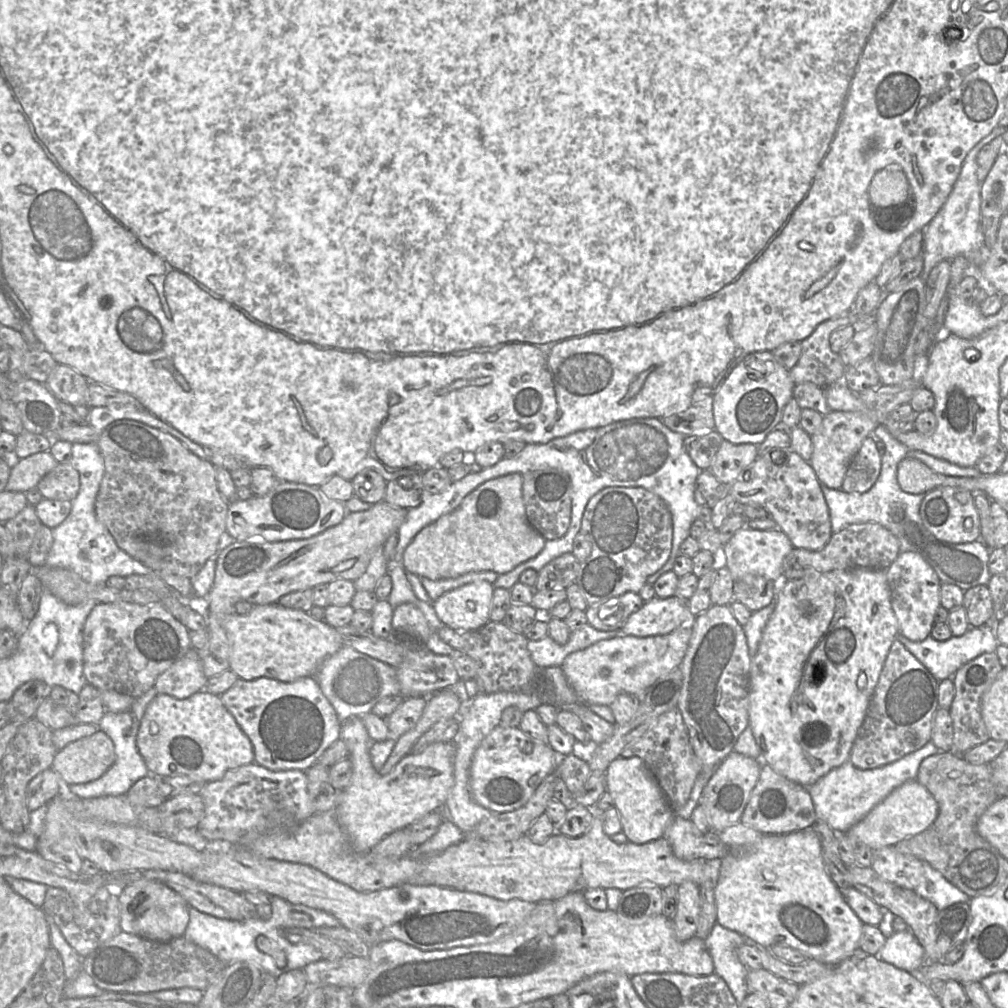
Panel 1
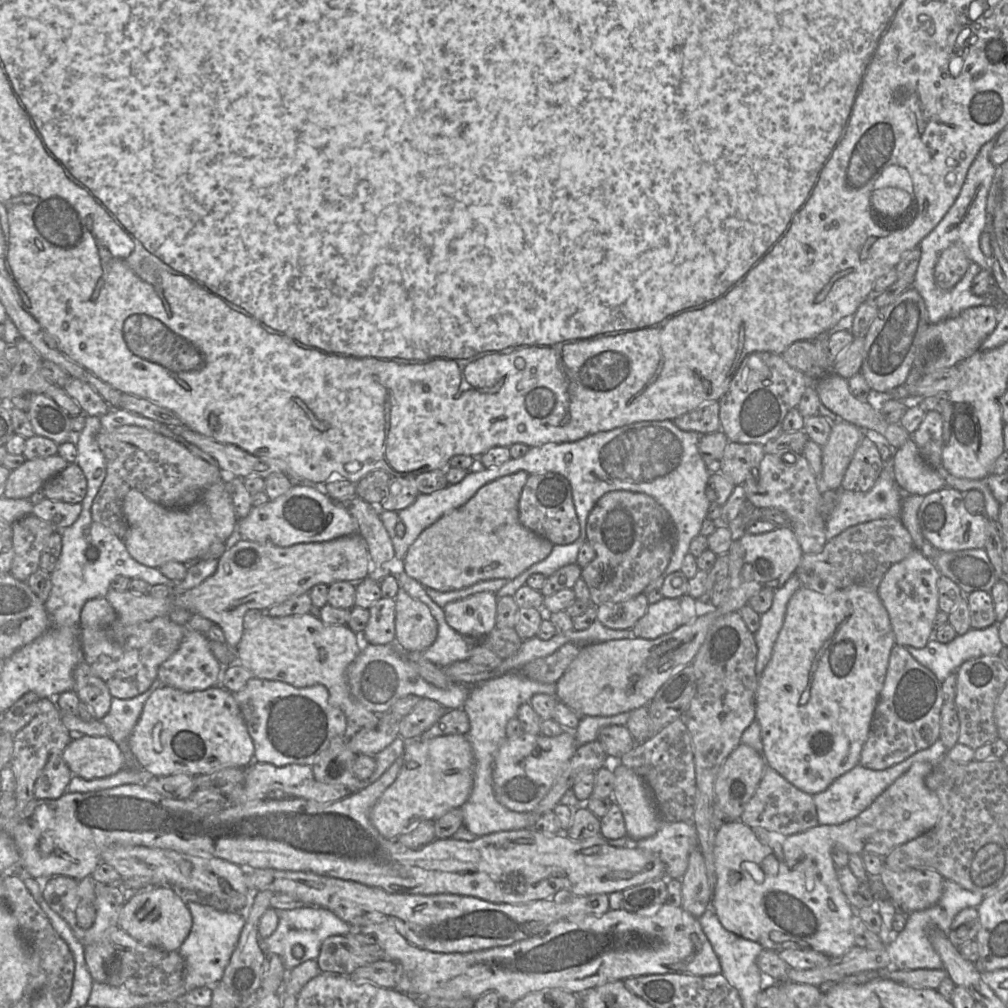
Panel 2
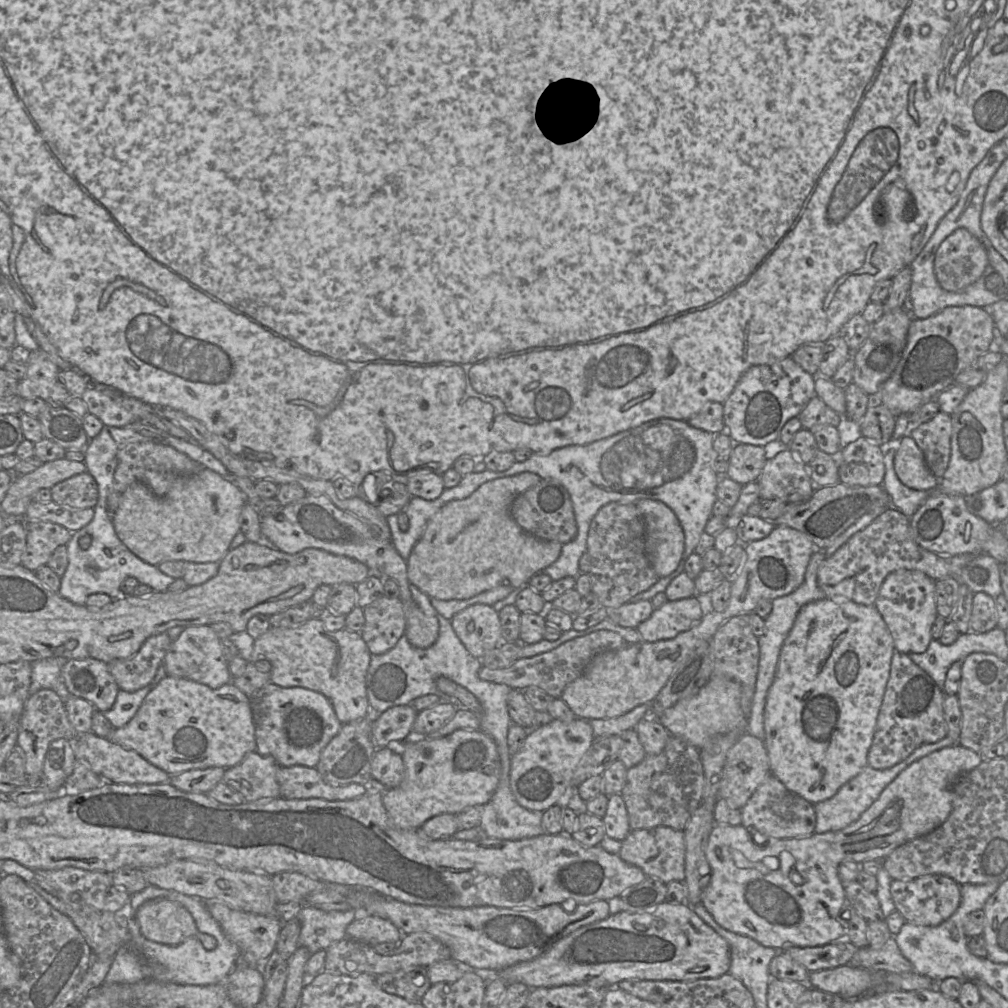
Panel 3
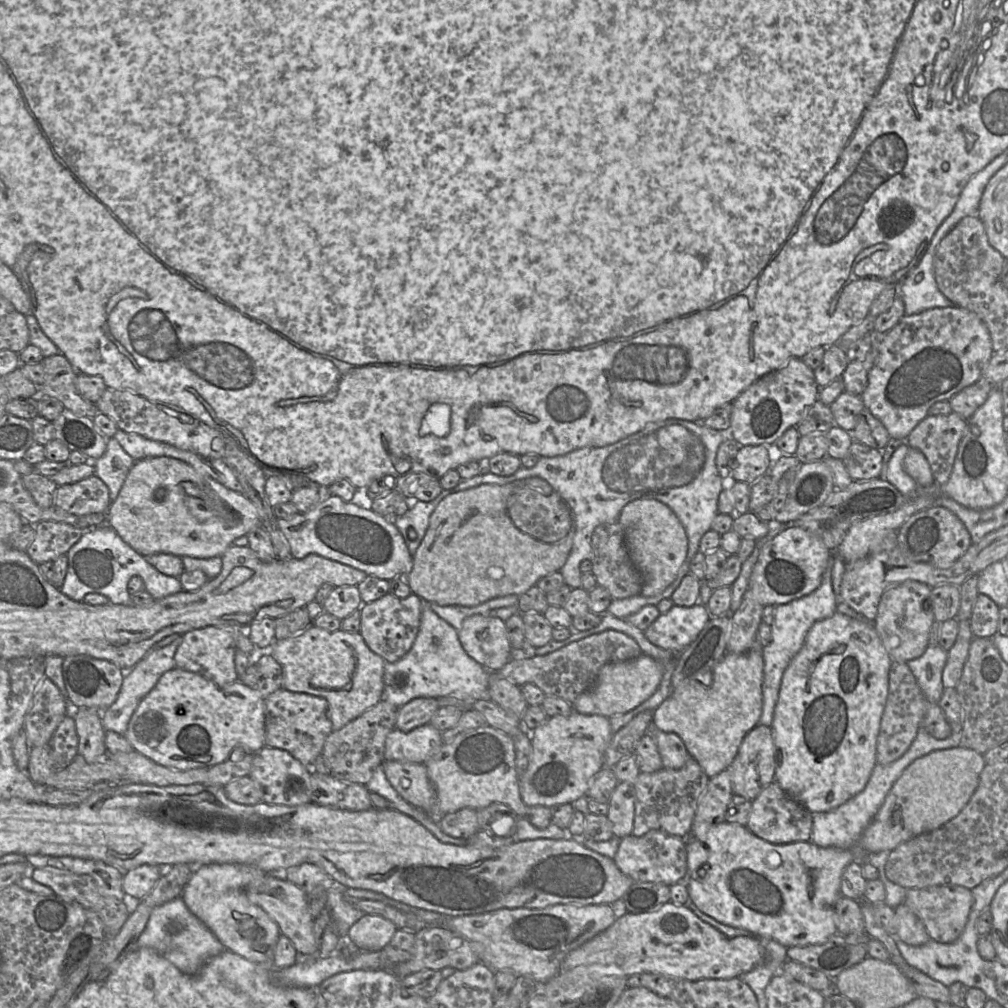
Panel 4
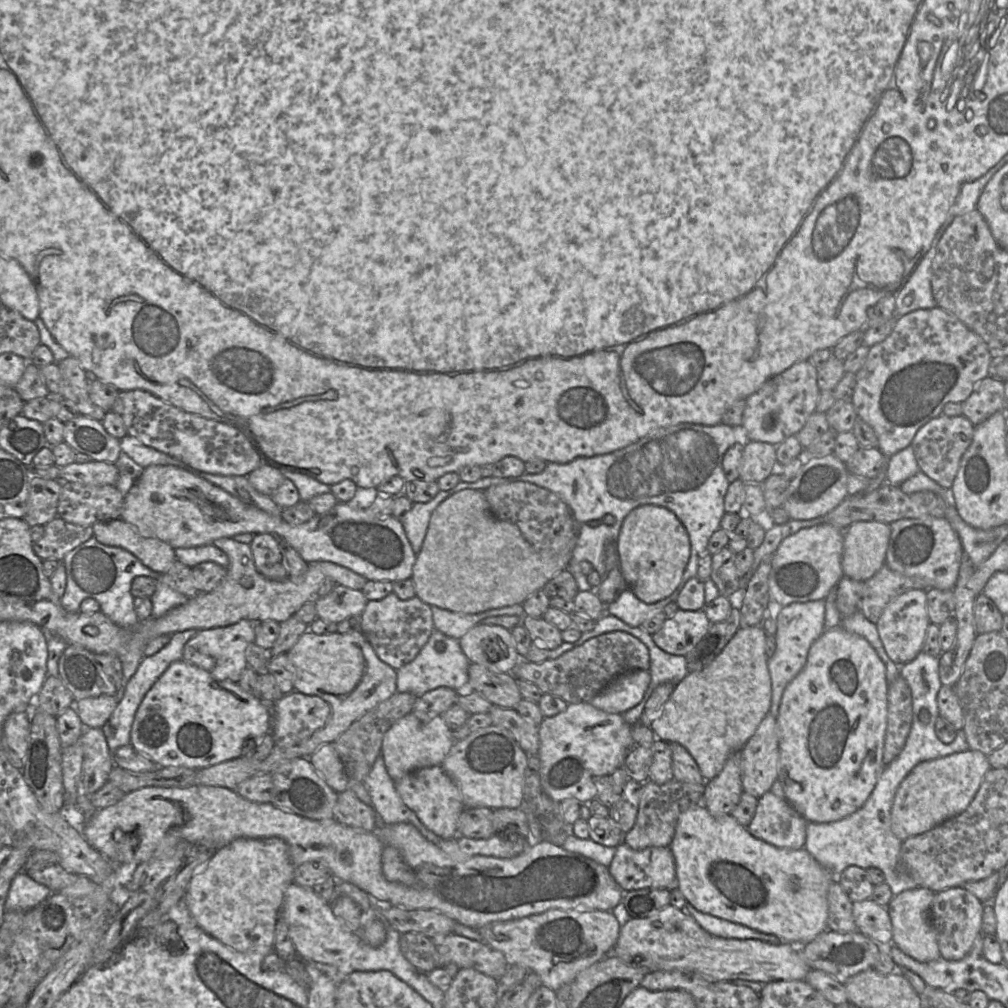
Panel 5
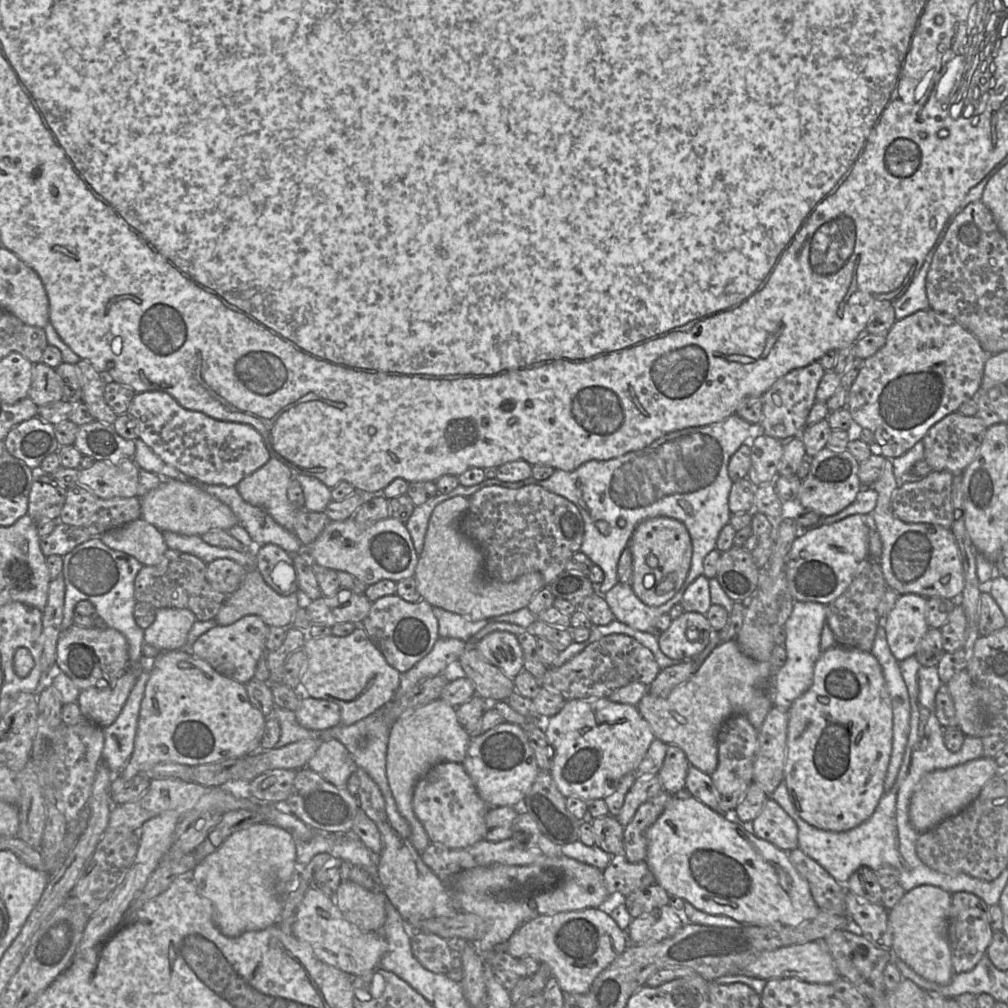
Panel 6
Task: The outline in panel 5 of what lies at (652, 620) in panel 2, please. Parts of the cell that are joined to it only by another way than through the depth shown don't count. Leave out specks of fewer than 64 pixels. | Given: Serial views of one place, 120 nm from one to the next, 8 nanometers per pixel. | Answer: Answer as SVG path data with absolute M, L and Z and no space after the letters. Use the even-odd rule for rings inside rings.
M681 610L668 617L662 628L652 635L655 644L663 651L685 656L702 640L710 627L703 610Z

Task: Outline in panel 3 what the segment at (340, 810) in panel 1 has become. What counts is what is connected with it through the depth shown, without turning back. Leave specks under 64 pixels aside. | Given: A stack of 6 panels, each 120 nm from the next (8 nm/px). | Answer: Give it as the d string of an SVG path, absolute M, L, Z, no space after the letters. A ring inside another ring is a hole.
M455 730L441 739L416 737L402 747L405 775L396 788L383 793L382 802L392 825L416 830L441 814L455 814L492 798L500 779L501 762L494 740L482 730Z

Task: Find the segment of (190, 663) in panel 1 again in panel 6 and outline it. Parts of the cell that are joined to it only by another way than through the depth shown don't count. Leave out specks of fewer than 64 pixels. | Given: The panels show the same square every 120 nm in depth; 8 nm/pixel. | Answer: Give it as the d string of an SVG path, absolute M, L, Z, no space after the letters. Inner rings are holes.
M246 615L236 622L229 625L217 625L204 634L202 634L192 644L191 653L207 663L209 663L217 672L232 678L238 682L246 684L255 674L259 659L266 652L266 640L269 632L269 626L257 615Z

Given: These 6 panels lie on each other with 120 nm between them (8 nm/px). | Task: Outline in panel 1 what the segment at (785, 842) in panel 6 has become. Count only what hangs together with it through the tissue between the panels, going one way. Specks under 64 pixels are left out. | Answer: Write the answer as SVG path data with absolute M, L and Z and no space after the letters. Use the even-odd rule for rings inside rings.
M764 764L740 822L763 834L788 834L810 829L816 820L817 816L808 787L803 787L779 775L768 764Z

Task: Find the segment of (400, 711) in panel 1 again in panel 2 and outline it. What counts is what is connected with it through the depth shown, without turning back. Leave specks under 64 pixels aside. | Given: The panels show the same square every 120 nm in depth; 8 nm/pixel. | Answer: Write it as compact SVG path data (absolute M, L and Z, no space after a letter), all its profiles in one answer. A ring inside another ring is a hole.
M421 698L413 710L402 717L399 726L399 737L402 739L419 738L446 712L447 709L438 702Z

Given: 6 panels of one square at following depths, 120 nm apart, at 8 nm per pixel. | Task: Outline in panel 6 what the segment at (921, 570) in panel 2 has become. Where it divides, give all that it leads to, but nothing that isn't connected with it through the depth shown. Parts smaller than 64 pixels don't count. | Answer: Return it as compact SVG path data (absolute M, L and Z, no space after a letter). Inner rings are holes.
M918 594L900 595L882 620L889 648L898 662L915 655L930 626L926 619L927 598Z

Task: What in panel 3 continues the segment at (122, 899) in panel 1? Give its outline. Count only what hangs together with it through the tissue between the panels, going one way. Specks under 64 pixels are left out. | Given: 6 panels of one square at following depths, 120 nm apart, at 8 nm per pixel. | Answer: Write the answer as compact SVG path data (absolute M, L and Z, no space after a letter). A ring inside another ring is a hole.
M165 898L144 902L136 910L135 918L142 935L160 944L178 945L198 933L189 911Z

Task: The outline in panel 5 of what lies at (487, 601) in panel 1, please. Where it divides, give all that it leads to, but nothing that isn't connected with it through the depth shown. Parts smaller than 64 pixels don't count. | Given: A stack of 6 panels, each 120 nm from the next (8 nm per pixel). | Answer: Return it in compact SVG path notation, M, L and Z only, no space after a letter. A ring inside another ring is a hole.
M477 624L460 640L470 663L477 663L502 673L511 673L521 661L510 630L501 626Z

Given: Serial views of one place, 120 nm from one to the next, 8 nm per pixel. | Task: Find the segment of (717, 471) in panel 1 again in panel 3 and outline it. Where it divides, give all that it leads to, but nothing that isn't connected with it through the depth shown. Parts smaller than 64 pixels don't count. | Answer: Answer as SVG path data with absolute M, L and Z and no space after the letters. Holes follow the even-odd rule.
M735 444L727 477L741 485L755 482L760 477L767 459L767 451L762 446Z

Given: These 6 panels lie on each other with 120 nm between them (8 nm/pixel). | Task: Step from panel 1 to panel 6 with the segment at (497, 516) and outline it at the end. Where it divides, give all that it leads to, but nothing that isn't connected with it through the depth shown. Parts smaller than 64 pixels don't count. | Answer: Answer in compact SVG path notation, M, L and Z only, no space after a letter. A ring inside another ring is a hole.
M459 495L443 501L432 511L423 549L414 571L421 598L432 607L442 608L473 621L528 608L533 596L545 587L541 573L526 573L509 583L489 578L480 547L459 529L460 519L468 507L469 499Z

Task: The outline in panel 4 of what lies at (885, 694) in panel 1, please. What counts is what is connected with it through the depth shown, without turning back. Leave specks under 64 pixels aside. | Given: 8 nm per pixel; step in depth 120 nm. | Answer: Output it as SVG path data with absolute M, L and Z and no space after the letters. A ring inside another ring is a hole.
M893 662L889 672L889 691L877 739L877 764L888 765L900 759L910 748L920 727L936 739L947 739L952 734L939 704L930 703L906 663Z

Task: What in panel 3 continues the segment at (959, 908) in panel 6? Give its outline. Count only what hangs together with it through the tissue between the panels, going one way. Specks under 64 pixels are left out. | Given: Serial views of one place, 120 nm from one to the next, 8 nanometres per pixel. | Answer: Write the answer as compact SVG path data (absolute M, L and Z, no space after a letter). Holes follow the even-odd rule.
M929 874L911 880L892 879L890 891L896 910L907 922L916 925L937 926L947 920L959 907L960 885L950 877Z

